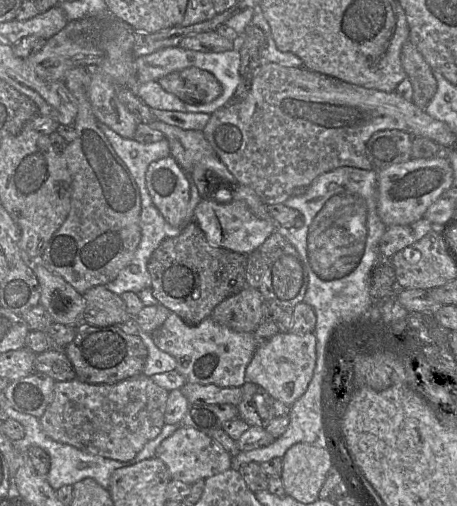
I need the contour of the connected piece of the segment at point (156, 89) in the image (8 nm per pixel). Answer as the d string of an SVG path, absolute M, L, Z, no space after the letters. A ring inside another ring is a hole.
M157 81L140 84L136 95L150 108L160 110L207 113L211 115L214 111L224 106L224 100L219 98L215 103L207 107L192 108L190 104L182 103L178 97L166 92Z

